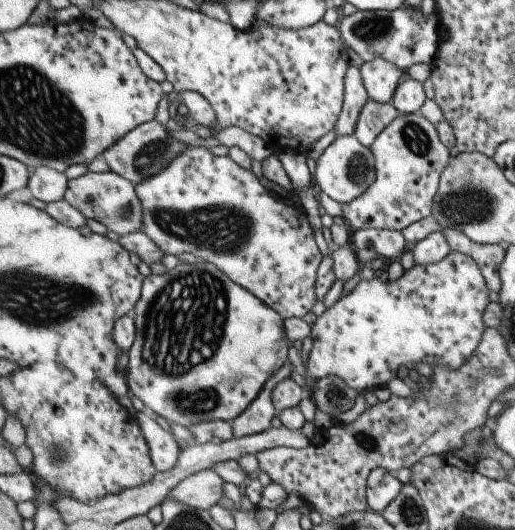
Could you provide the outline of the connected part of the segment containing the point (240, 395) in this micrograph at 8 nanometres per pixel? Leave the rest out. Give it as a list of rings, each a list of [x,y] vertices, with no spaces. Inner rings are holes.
[[[198,259],[192,264],[177,263],[175,269],[165,272],[165,275],[152,275],[145,277],[142,287],[142,298],[133,313],[136,319],[136,340],[129,351],[129,362],[126,372],[130,386],[130,395],[138,397],[142,403],[154,411],[157,415],[164,417],[169,422],[177,423],[185,427],[195,424],[225,420],[233,422],[237,419],[262,393],[266,383],[273,377],[274,373],[288,362],[289,346],[291,341],[286,332],[285,318],[279,315],[272,307],[263,303],[253,292],[238,283],[233,283],[214,263],[205,259]]]

